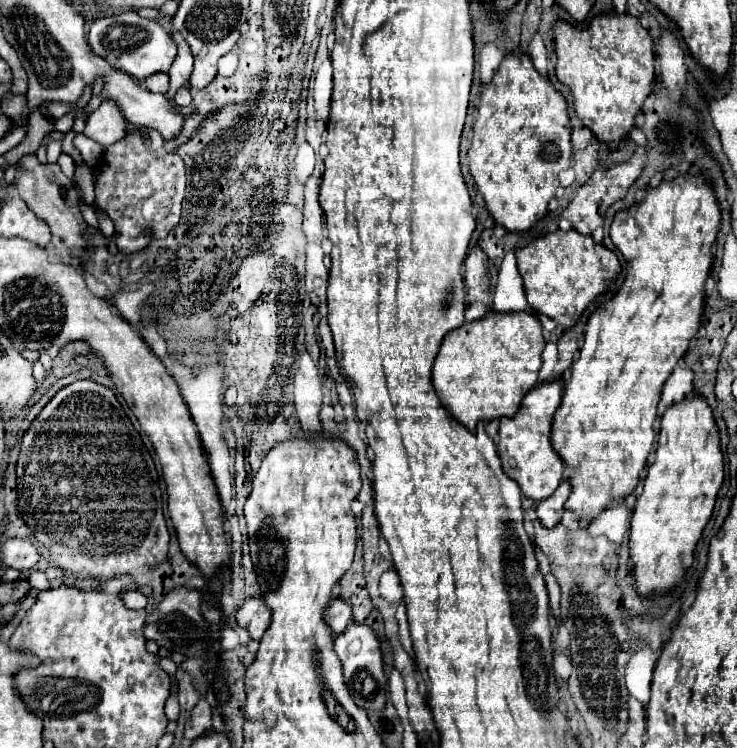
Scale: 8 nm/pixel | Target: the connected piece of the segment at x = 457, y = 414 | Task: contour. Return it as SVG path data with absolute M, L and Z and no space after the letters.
M488 312L480 320L462 324L444 338L432 368L434 390L444 408L470 430L478 422L512 416L524 394L538 382L544 346L542 324L534 314Z

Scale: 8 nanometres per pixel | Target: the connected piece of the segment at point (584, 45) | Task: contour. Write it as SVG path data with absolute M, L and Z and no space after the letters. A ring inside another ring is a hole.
M610 12L606 16L596 16L586 28L578 28L562 18L554 26L554 52L556 52L556 76L560 82L568 84L574 92L574 110L582 124L594 132L600 142L618 144L634 126L634 114L640 112L644 100L652 92L654 70L654 40L650 32L640 24L638 18L630 14Z

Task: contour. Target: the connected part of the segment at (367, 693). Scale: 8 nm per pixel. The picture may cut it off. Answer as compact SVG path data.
M350 622L348 630L344 634L334 636L334 652L338 654L342 662L342 672L344 672L344 682L348 686L350 696L354 698L356 706L364 710L382 710L384 708L384 698L386 698L386 678L384 678L384 662L382 662L382 650L378 644L378 638L372 628L366 624L356 624Z

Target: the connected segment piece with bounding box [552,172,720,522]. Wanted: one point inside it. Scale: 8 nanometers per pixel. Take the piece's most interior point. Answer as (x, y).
(603, 429)

